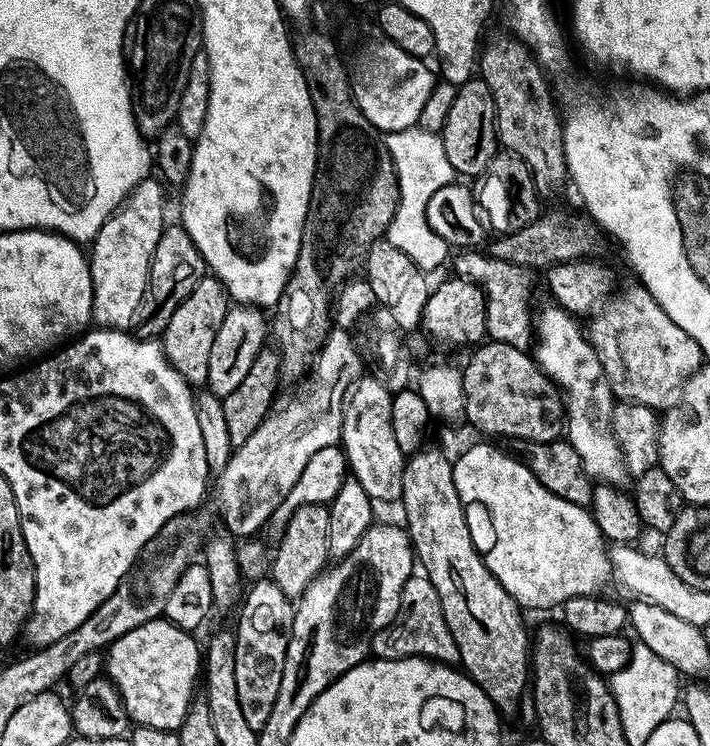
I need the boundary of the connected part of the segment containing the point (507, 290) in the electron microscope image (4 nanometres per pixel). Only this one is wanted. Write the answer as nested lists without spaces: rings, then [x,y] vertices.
[[[464,250],[457,256],[460,257],[456,260],[455,275],[459,279],[478,285],[484,293],[487,335],[503,344],[527,349],[534,340],[534,308],[528,305],[532,300],[532,280],[528,277],[531,276],[529,269],[494,260],[480,250]]]

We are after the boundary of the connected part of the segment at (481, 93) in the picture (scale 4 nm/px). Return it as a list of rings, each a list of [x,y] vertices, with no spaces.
[[[473,78],[457,87],[454,106],[450,106],[450,114],[446,114],[442,137],[446,156],[456,174],[461,177],[483,177],[488,163],[496,157],[498,151],[496,107],[494,106],[494,98],[490,94],[490,88],[486,86],[484,80]]]

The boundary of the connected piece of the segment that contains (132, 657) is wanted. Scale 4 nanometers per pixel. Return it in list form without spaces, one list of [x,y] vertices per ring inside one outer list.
[[[167,618],[151,620],[138,630],[130,630],[130,634],[122,634],[109,644],[106,649],[106,676],[116,685],[122,702],[128,711],[129,721],[136,726],[154,726],[155,728],[171,728],[179,730],[186,718],[188,708],[194,699],[192,687],[197,687],[198,677],[202,672],[202,648],[196,645],[191,631],[179,628]]]

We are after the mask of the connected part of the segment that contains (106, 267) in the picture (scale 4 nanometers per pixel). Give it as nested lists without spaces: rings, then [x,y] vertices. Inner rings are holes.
[[[159,179],[144,180],[90,241],[88,269],[92,279],[92,318],[101,328],[128,330],[141,315],[140,303],[143,300],[145,303],[148,296],[154,246],[158,246],[158,238],[162,238],[166,227],[164,191],[165,185]]]

